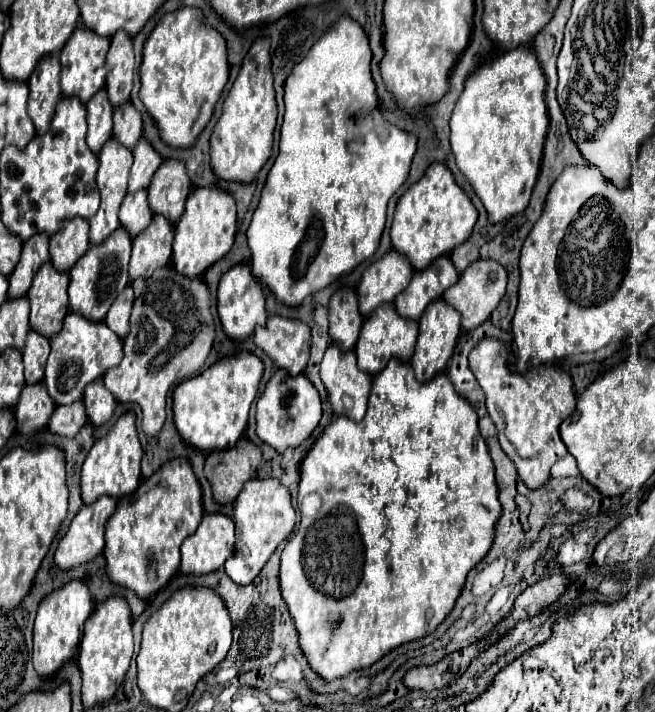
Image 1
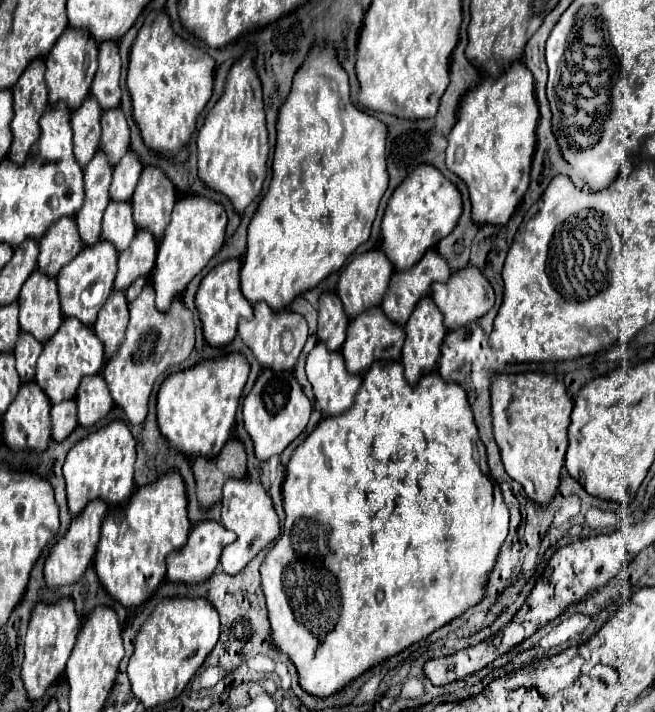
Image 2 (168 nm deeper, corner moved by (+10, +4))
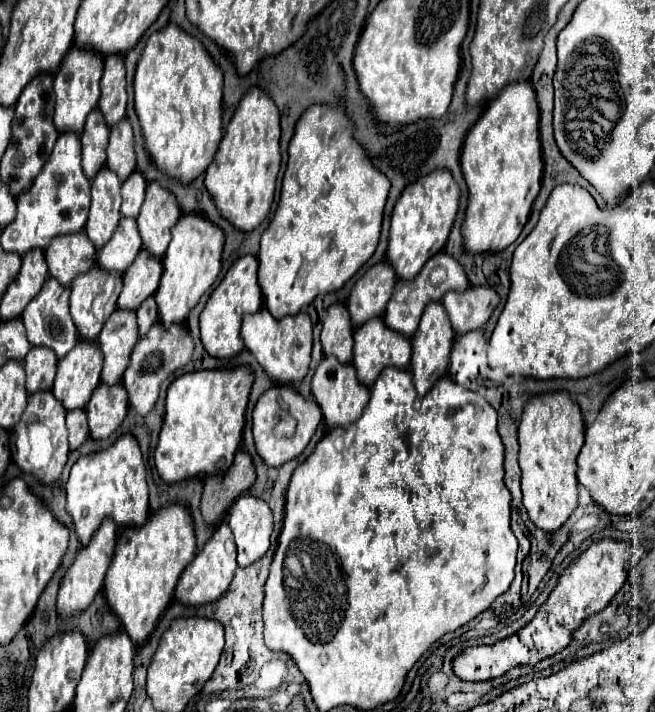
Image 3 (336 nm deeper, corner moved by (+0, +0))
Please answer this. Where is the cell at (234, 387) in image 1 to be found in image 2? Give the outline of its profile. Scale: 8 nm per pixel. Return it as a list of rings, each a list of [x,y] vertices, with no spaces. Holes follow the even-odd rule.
[[[239,352],[213,358],[213,360],[205,360],[187,370],[167,376],[157,394],[157,420],[159,420],[161,434],[169,440],[171,448],[177,452],[189,454],[189,456],[213,458],[215,454],[219,454],[219,450],[231,436],[231,428],[235,424],[235,412],[237,412],[239,398],[243,394],[247,376],[249,376],[249,362]]]

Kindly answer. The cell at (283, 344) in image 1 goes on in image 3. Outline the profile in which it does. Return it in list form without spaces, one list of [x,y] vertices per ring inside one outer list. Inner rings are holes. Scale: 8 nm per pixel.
[[[261,308],[253,314],[243,316],[243,326],[241,326],[241,338],[247,346],[247,350],[255,356],[259,366],[267,372],[267,376],[275,384],[293,384],[301,382],[307,372],[309,372],[309,362],[311,362],[311,320],[305,312],[287,316],[283,320],[275,320],[267,308]]]

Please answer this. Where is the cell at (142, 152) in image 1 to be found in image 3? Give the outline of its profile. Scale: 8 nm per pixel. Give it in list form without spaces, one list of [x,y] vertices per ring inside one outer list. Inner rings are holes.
[[[135,170],[121,186],[121,194],[123,194],[123,204],[121,204],[121,214],[129,216],[129,218],[137,218],[143,198],[145,198],[145,188],[147,182],[143,178],[143,174],[139,170]]]

